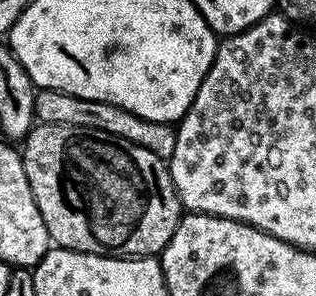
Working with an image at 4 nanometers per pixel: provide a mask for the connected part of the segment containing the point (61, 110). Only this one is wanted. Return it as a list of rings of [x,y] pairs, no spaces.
[[[43,88],[37,92],[35,102],[36,119],[43,124],[62,124],[72,128],[90,128],[111,134],[115,138],[123,138],[127,142],[135,142],[135,146],[143,146],[143,150],[151,150],[160,160],[166,162],[175,154],[175,138],[177,129],[173,124],[151,122],[147,118],[139,118],[139,114],[131,114],[131,110],[123,110],[114,104],[75,98],[66,92],[56,92],[50,88]]]

